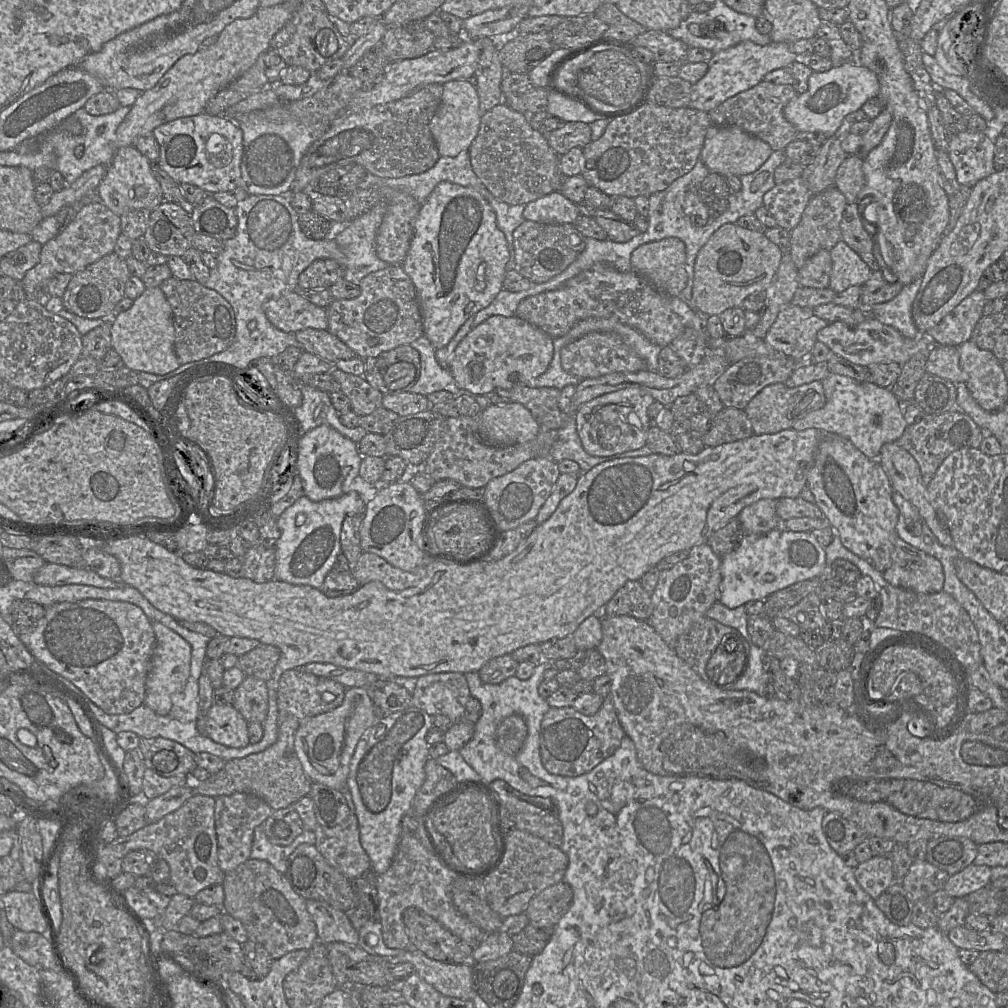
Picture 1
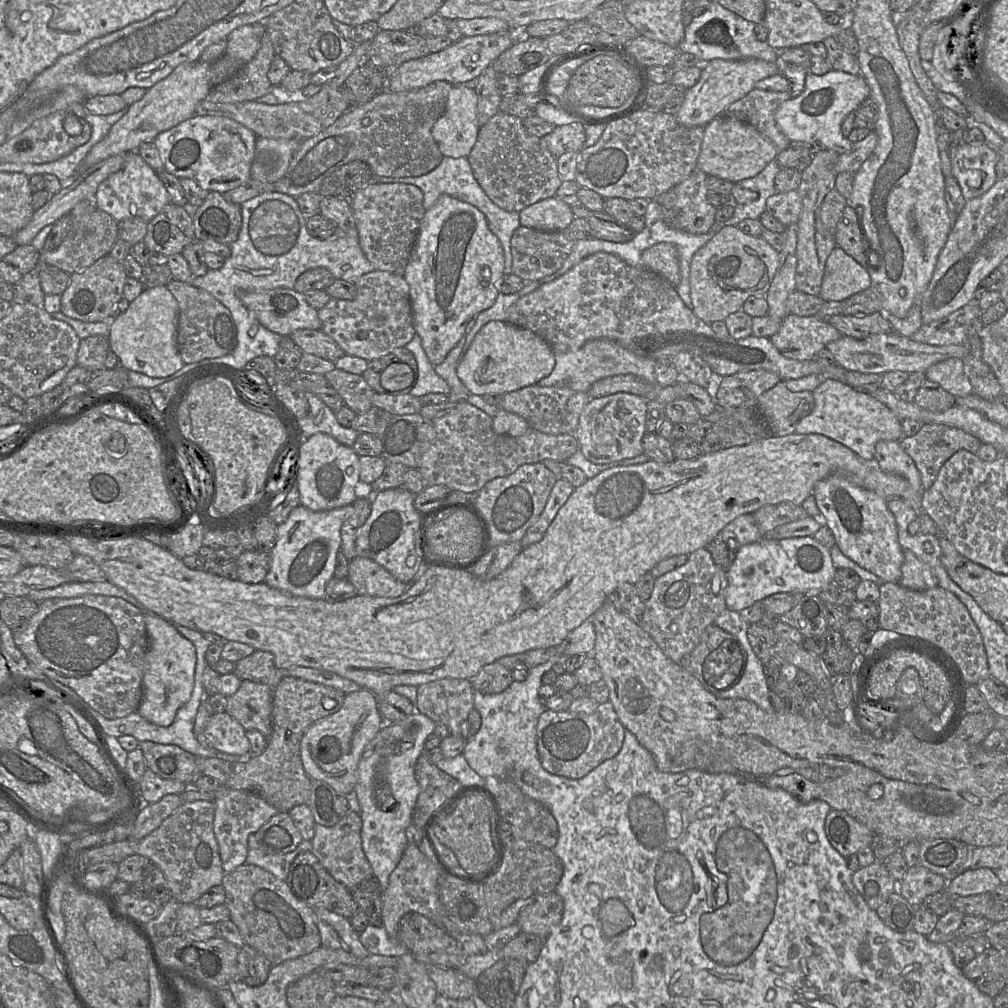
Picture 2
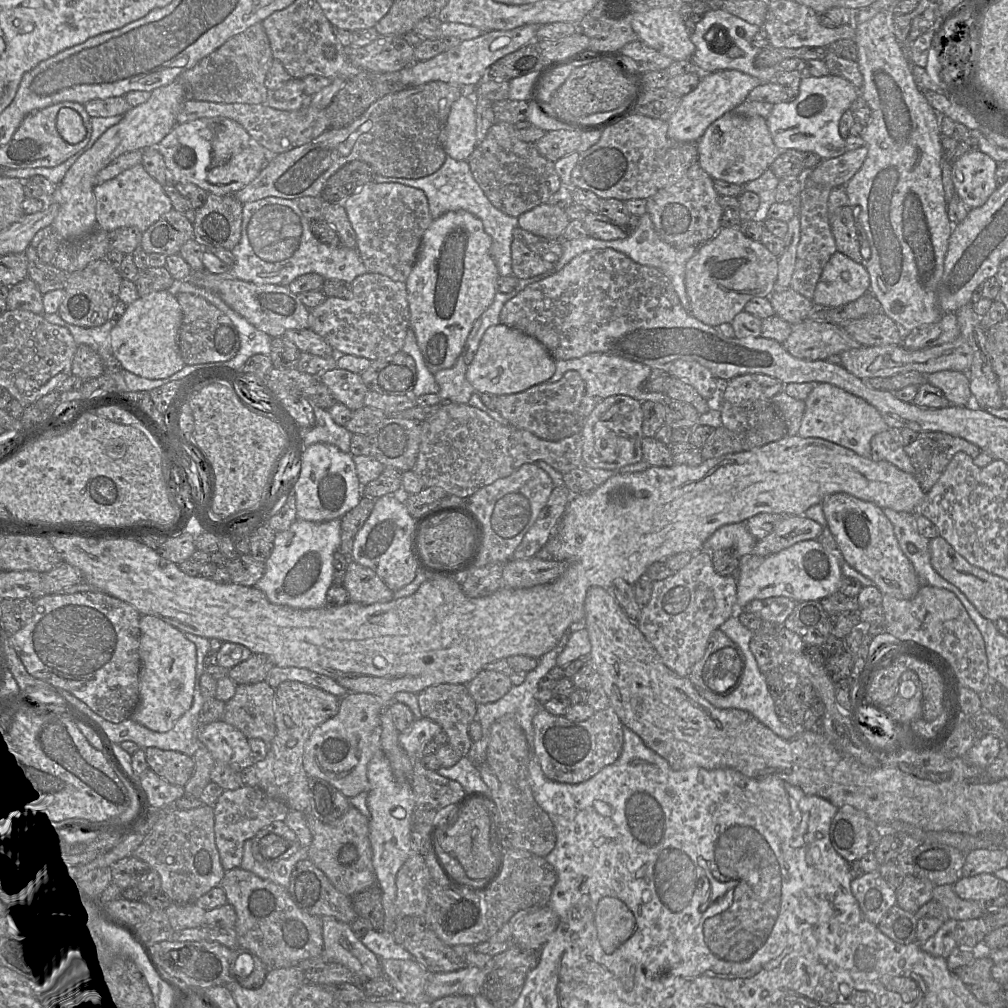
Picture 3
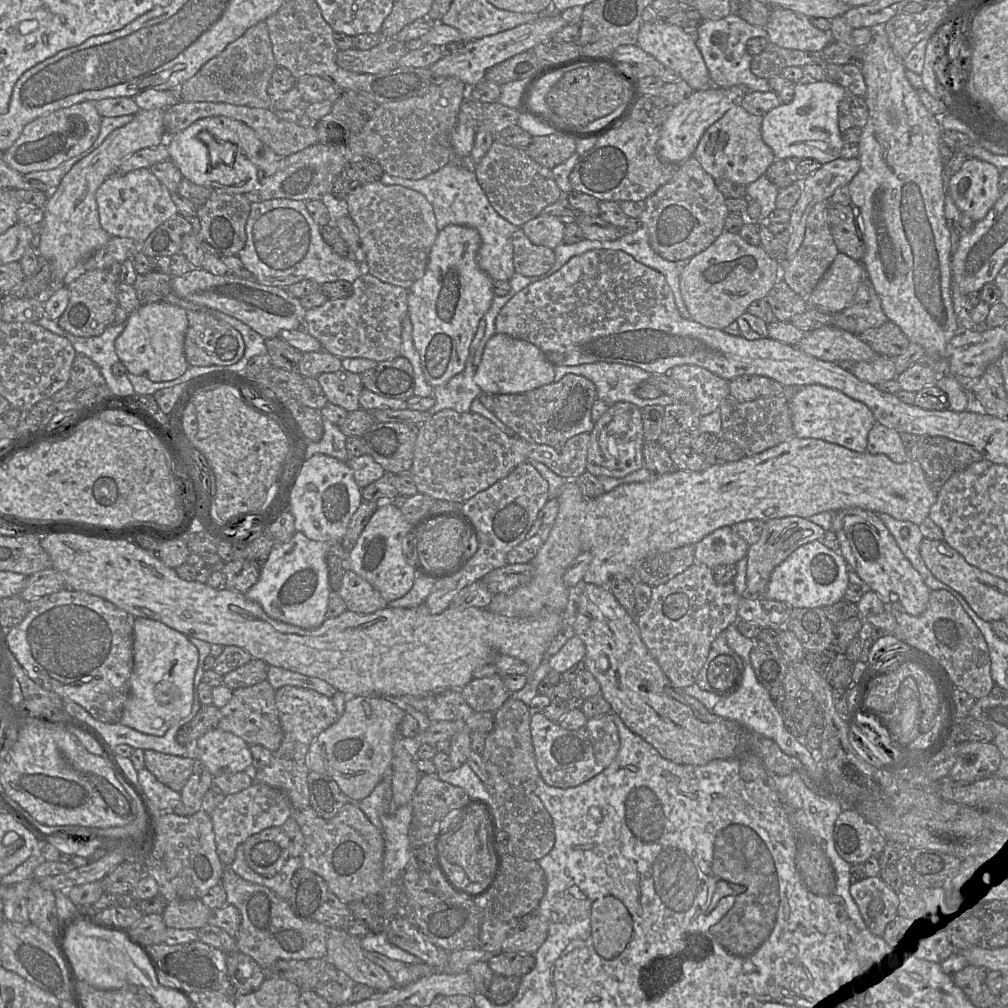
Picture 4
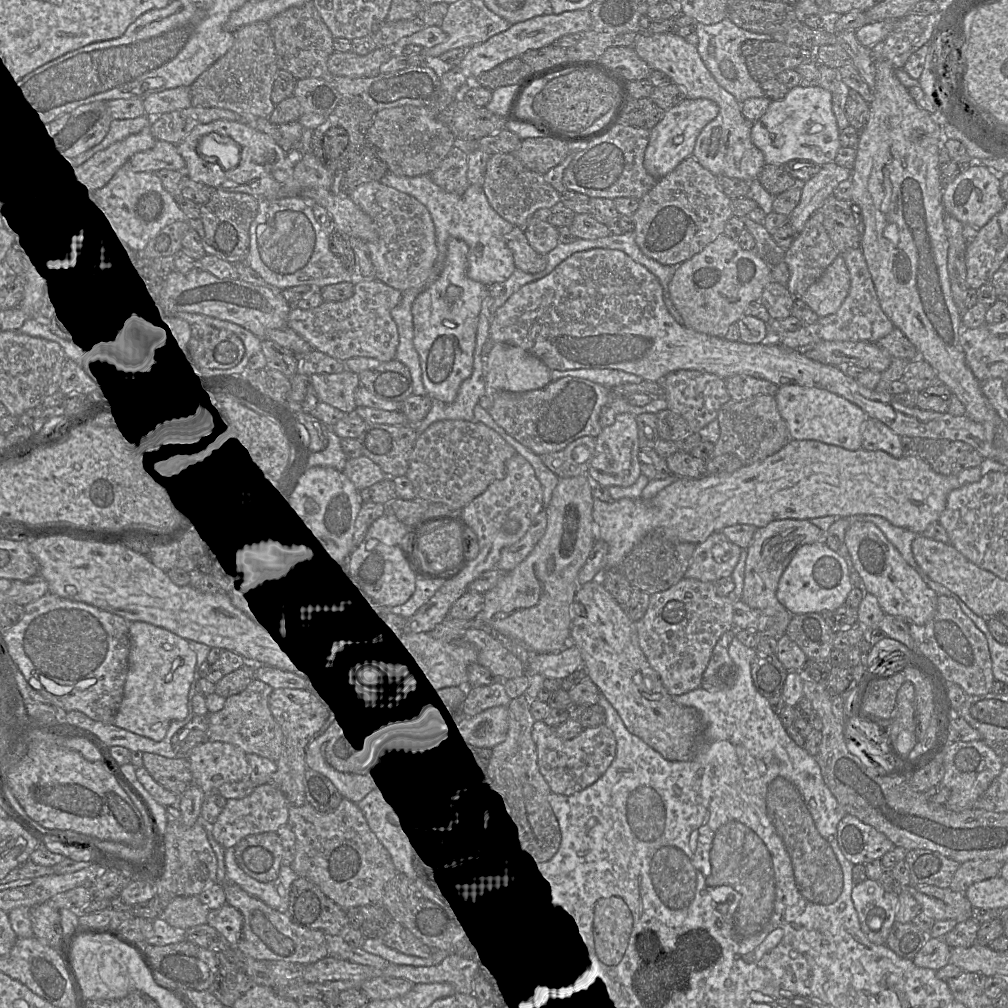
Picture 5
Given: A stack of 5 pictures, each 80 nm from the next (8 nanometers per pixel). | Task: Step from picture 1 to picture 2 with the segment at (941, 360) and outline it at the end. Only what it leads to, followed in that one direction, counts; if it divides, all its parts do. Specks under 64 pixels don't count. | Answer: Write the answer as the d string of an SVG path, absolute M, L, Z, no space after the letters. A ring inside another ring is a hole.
M949 358L930 366L925 375L926 379L938 383L955 398L973 393L963 361L959 358Z

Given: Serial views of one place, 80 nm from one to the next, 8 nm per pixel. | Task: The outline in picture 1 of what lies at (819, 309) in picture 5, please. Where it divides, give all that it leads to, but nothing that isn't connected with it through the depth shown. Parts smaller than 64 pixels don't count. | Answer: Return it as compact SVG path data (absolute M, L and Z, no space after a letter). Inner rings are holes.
M839 241L830 254L832 271L829 288L837 294L851 286L862 286L870 278L869 266L844 241Z

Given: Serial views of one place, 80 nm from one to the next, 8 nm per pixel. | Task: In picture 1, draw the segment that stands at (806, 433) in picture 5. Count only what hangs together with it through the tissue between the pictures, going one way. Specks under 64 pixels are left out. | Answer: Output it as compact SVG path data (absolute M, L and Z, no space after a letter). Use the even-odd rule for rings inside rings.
M829 374L822 380L826 396L825 405L794 423L797 431L815 428L824 433L833 433L850 440L869 459L879 459L885 443L899 439L908 424L903 415L903 402L890 388L878 386L874 382L858 382L839 374Z

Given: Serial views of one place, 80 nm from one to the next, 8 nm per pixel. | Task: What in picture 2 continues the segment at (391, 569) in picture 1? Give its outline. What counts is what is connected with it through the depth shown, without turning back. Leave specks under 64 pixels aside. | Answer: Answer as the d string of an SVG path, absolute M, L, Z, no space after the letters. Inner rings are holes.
M360 556L349 561L348 579L358 595L383 598L401 596L413 584L398 581L374 560Z

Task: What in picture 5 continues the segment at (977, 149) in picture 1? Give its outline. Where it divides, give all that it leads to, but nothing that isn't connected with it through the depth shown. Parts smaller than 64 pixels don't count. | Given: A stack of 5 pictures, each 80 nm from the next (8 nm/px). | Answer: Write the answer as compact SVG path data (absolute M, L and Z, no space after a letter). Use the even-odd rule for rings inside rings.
M986 166L968 168L951 183L943 186L943 205L945 212L954 216L964 225L980 230L1006 205L1000 190L1000 179Z

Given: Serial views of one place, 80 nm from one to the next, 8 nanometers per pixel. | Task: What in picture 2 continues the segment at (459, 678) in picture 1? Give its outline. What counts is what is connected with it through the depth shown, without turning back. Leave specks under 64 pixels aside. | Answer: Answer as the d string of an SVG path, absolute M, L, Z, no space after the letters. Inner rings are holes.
M442 678L417 687L415 710L444 724L451 735L467 740L467 719L475 708L473 694L469 680Z

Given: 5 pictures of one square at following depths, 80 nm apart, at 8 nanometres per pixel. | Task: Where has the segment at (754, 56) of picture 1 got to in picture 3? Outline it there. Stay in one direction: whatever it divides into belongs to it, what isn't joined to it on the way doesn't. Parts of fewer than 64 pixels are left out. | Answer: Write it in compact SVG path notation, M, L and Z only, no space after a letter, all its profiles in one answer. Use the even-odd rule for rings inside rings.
M738 70L701 74L697 87L682 97L679 107L668 120L668 136L679 142L698 142L715 120L744 102L750 91L761 83L758 78Z

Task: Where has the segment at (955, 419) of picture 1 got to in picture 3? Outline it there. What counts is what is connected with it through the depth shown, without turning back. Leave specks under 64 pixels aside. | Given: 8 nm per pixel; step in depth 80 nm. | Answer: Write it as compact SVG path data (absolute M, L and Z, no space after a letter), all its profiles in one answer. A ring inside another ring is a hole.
M934 431L919 433L914 442L904 446L904 450L915 469L914 476L925 493L935 485L956 453L964 452L974 459L981 452L978 446L963 438Z

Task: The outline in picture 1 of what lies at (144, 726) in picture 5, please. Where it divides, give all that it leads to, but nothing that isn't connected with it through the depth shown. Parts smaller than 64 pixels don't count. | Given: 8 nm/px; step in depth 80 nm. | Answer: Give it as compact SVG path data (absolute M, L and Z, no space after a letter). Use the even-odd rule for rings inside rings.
M152 621L156 643L146 679L144 704L158 715L167 715L173 702L173 695L180 693L186 686L190 675L191 645L179 634L158 621Z

